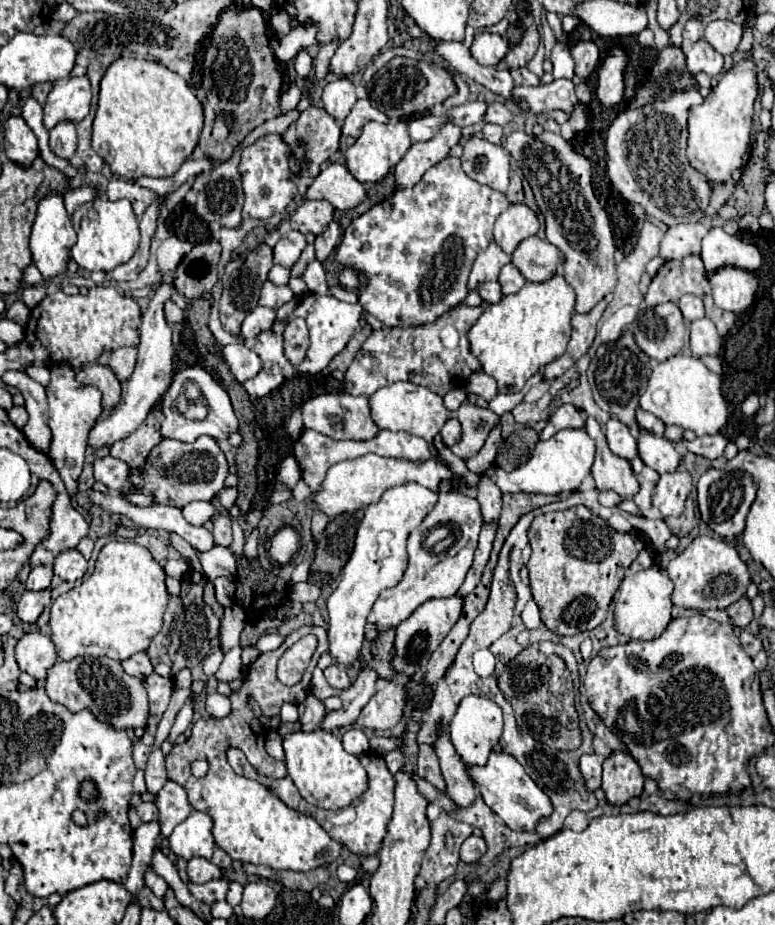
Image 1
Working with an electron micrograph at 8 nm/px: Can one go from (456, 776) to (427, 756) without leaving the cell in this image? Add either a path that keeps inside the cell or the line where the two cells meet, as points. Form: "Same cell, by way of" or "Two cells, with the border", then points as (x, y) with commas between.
Two cells, with the border (433, 745), (436, 754), (439, 758), (439, 765), (441, 768), (441, 773), (444, 782), (446, 783), (445, 793)

